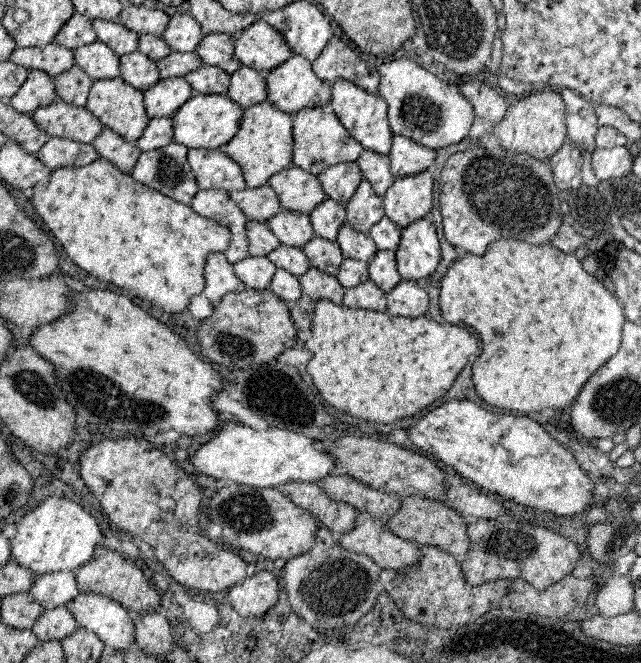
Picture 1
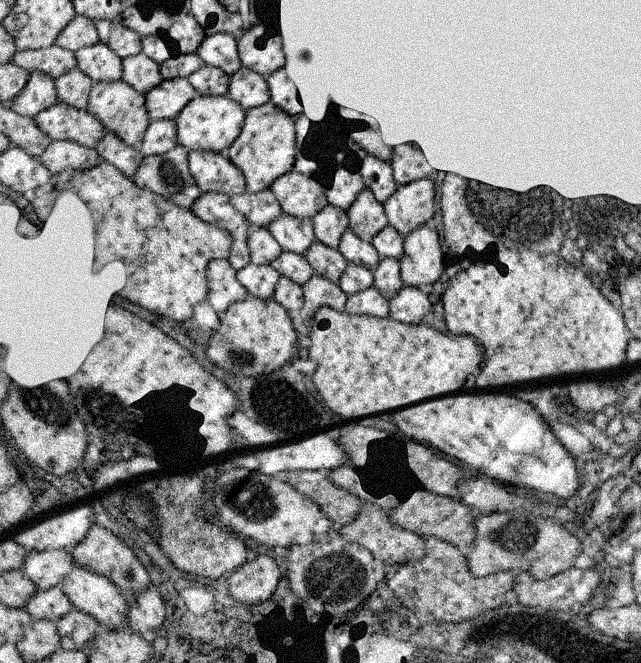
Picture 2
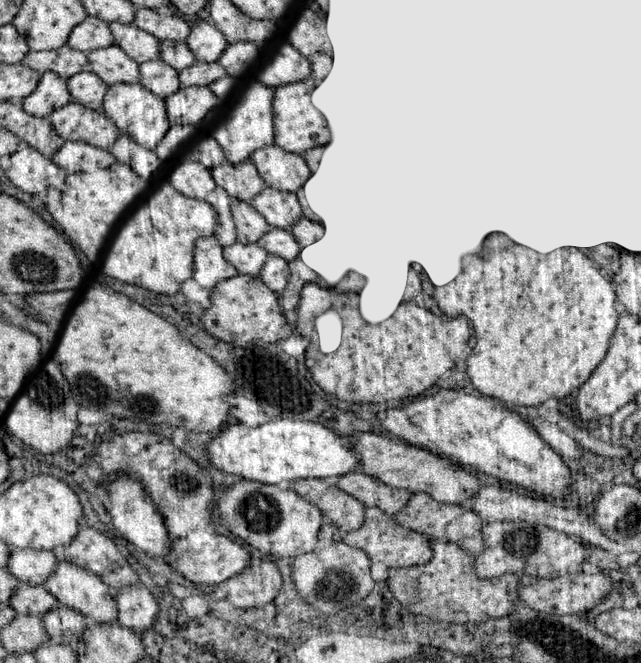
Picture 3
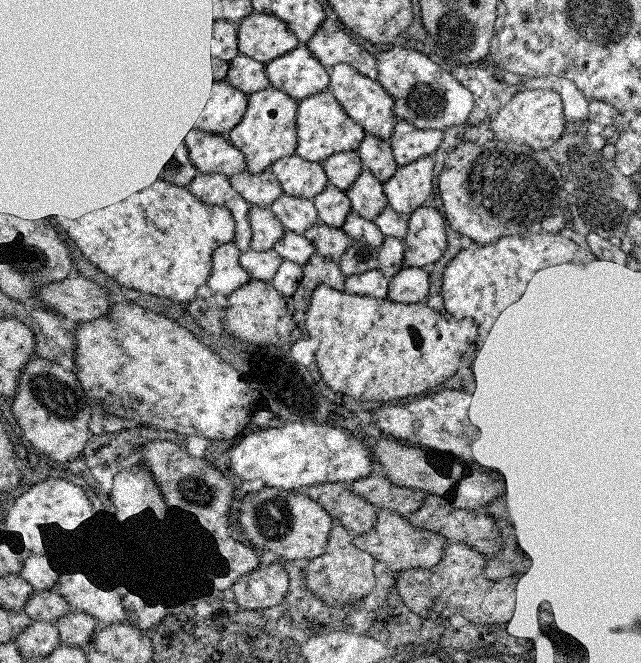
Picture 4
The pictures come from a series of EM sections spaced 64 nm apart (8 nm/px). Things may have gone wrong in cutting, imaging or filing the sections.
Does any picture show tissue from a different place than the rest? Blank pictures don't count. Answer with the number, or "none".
none

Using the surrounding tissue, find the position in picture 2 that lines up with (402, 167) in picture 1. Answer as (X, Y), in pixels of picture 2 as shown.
(405, 178)

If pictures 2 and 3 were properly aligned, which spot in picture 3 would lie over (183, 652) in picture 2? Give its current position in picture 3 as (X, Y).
(179, 658)

